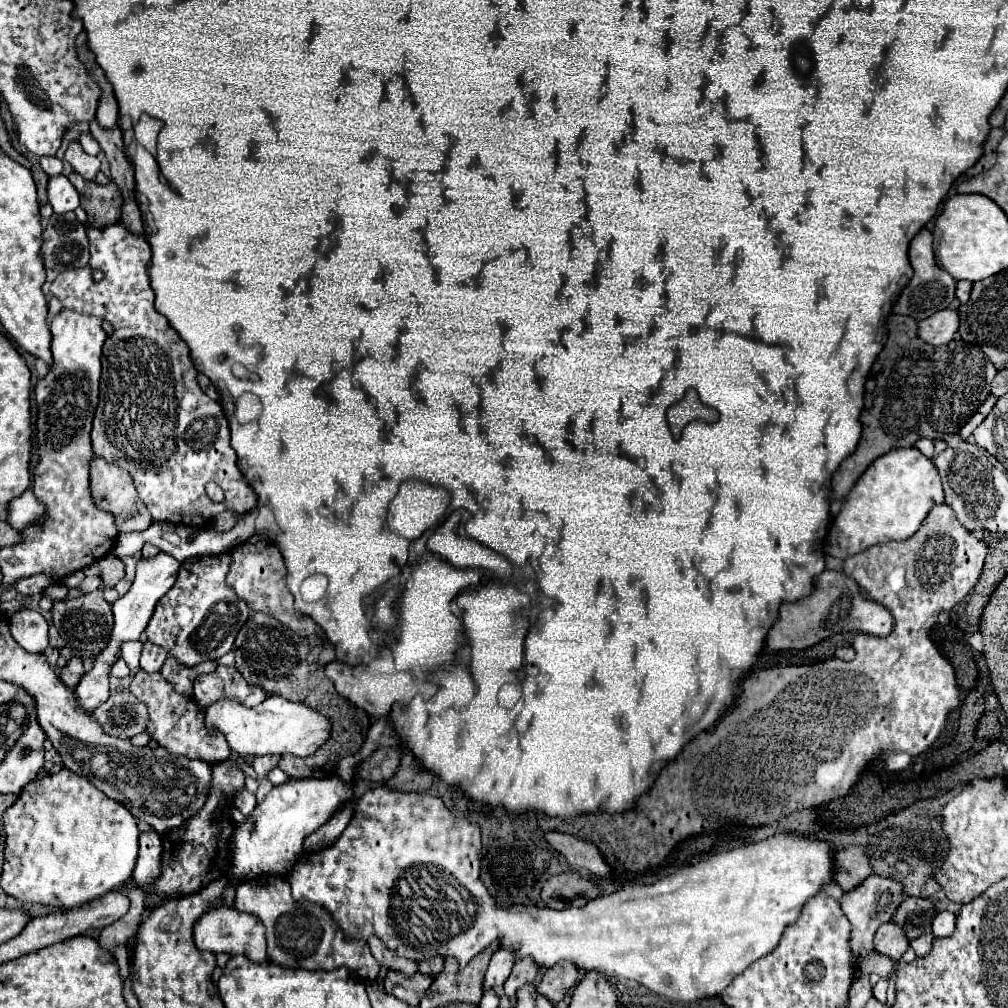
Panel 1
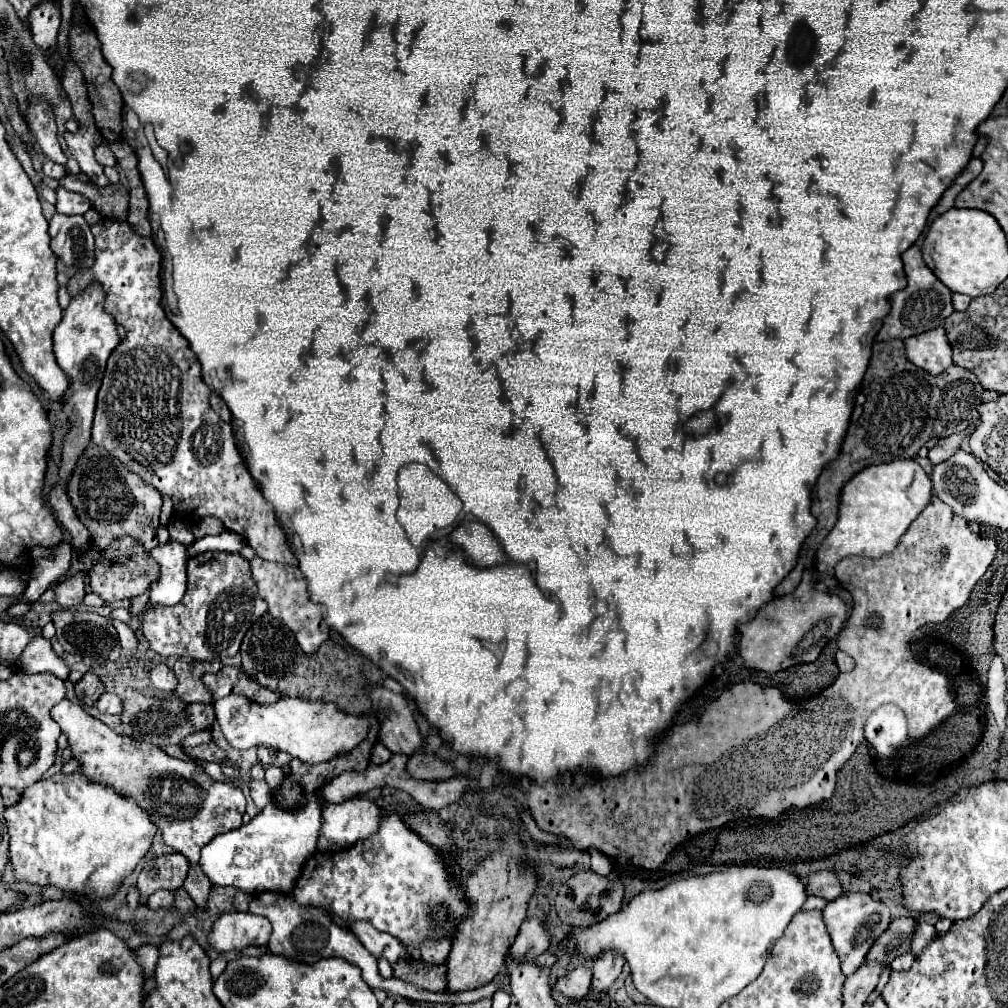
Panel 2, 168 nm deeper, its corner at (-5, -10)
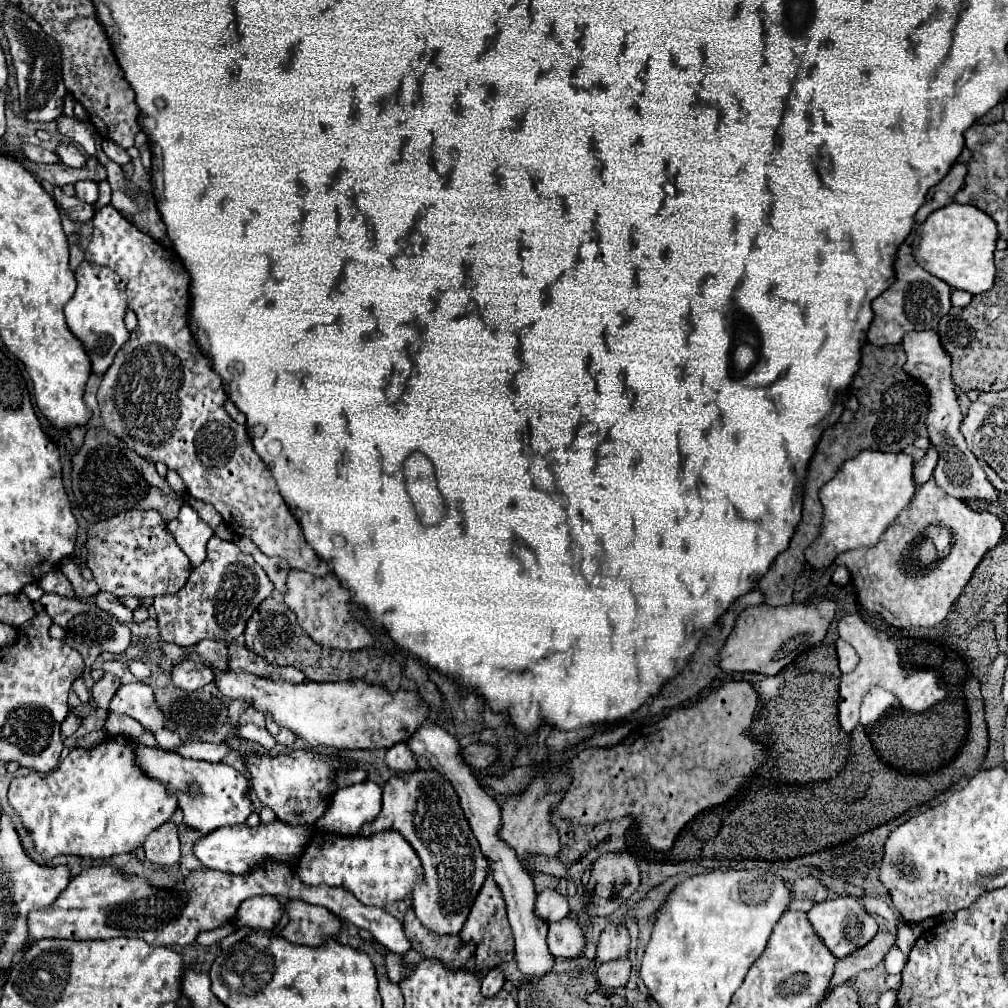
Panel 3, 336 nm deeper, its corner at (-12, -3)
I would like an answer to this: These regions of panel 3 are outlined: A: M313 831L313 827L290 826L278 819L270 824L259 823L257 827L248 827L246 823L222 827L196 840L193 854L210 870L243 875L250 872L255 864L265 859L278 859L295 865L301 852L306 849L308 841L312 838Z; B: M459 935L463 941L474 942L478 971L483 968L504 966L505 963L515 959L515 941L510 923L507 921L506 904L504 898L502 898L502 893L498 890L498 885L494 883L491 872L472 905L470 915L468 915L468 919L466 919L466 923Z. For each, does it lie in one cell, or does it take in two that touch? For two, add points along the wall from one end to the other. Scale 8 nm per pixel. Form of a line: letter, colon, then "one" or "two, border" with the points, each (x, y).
A: one
B: one

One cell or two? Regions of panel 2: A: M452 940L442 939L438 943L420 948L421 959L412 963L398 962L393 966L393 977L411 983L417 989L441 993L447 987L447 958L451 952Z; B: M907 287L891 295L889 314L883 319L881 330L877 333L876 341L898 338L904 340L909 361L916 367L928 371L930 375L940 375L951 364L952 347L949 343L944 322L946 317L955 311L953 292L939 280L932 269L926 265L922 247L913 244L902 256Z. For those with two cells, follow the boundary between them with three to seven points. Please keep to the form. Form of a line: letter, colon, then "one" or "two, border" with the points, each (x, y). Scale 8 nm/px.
A: two, border (419, 960), (427, 966), (445, 963)
B: two, border (943, 326), (935, 326), (918, 334), (908, 336), (904, 340)

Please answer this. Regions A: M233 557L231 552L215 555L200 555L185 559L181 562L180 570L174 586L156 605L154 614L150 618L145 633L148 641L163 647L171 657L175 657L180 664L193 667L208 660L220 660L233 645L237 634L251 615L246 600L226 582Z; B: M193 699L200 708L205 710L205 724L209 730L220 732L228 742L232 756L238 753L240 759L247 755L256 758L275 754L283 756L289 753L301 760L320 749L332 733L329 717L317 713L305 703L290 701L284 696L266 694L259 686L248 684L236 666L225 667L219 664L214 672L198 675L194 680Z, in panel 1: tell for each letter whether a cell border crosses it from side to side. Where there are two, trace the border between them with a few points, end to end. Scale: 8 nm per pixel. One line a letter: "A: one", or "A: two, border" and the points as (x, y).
A: one
B: two, border (267, 694), (264, 700), (253, 706), (224, 696), (205, 710)

